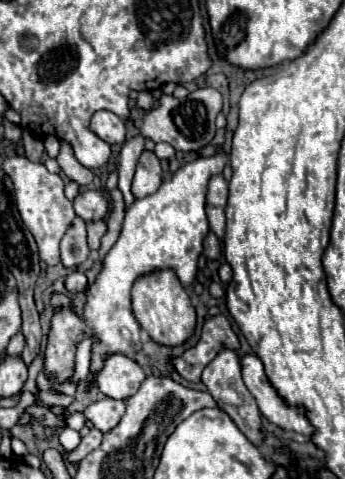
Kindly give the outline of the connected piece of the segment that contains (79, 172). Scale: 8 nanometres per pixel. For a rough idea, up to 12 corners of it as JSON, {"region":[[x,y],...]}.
{"region":[[67,142],[57,156],[61,170],[77,184],[89,184],[93,172],[77,162]]}

